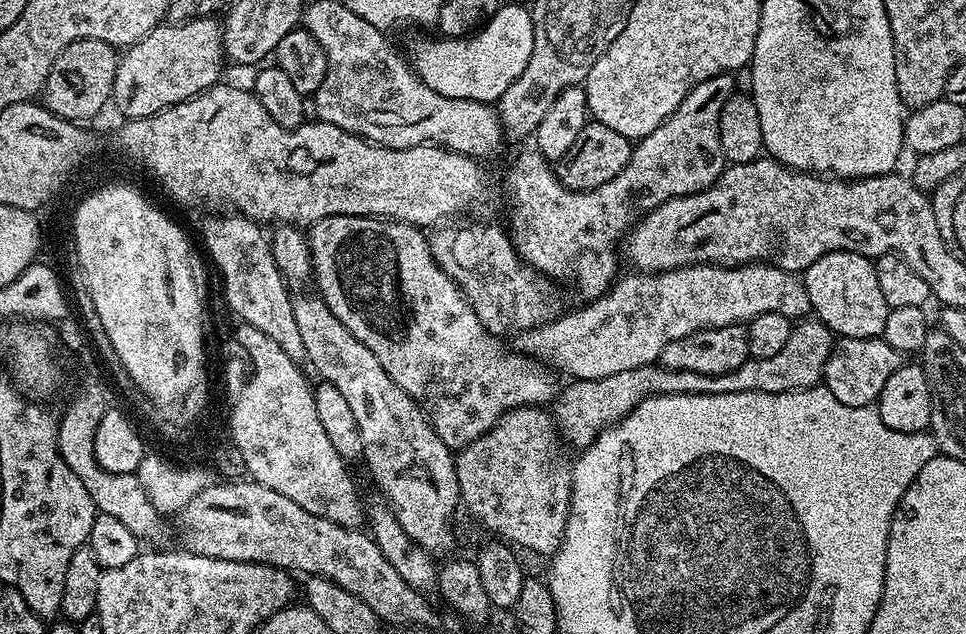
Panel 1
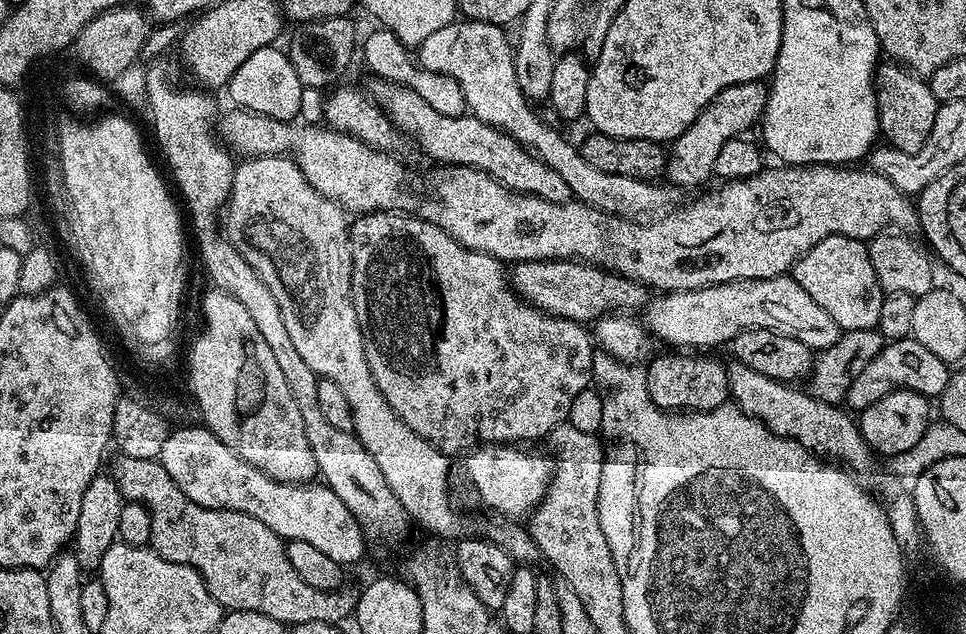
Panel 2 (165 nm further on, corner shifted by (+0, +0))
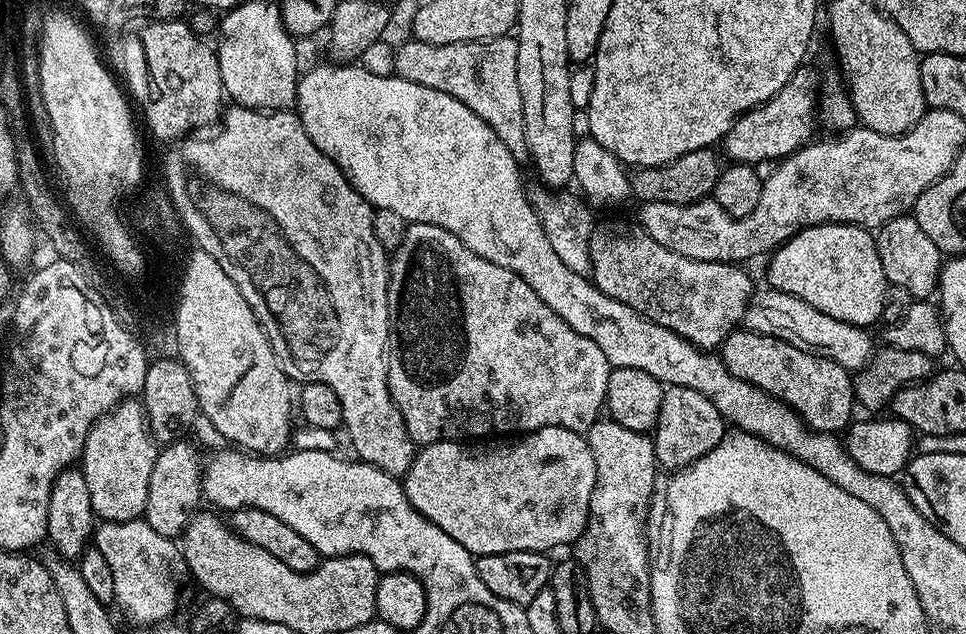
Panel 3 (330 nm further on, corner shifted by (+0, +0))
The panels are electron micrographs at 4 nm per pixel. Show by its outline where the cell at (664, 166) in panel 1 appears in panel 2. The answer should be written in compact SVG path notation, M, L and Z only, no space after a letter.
M746 82L726 86L706 107L694 118L690 125L678 139L671 141L670 151L667 153L668 167L666 180L669 185L681 190L696 188L714 176L714 161L726 142L737 139L752 123L759 121L764 115L764 107L768 101L768 89L760 82Z

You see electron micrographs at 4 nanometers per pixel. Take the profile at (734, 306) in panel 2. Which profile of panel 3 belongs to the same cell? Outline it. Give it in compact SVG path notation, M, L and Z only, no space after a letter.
M765 287L763 291L753 295L742 313L742 324L747 331L790 342L790 346L798 346L798 350L830 358L838 362L838 366L849 370L859 370L872 359L874 347L868 337L868 328L859 328L850 322L838 322L838 318L830 318L830 314L822 314L822 310L814 310L814 306L802 302L802 298L780 292L777 288Z

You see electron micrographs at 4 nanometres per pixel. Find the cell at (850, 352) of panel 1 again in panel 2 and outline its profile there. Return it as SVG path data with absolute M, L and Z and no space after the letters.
M911 338L893 340L885 343L884 349L872 363L857 372L852 380L852 388L848 391L846 404L849 409L862 410L898 388L909 388L911 392L917 392L929 398L938 398L946 390L949 375L949 365L945 364L942 358L930 354L930 350L922 346L922 342Z

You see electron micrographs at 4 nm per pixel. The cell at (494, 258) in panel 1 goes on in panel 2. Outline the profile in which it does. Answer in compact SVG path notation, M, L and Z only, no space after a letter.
M525 260L513 268L516 269L510 272L512 291L538 310L563 320L595 322L601 316L632 310L628 308L643 309L650 300L649 289L637 280L627 280L617 272L578 260Z

